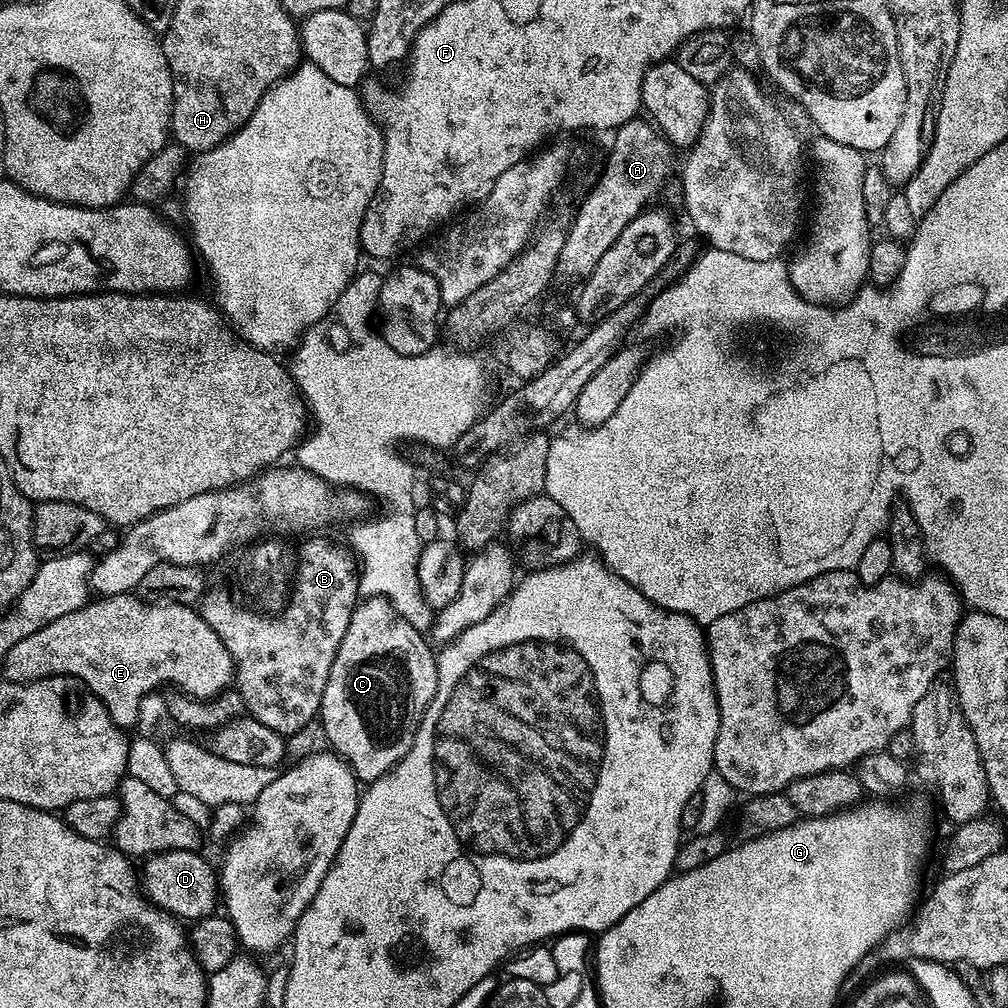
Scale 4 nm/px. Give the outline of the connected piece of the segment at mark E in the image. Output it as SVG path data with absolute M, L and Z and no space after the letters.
M127 592L105 596L95 602L89 602L70 614L62 614L62 618L54 618L50 626L42 626L38 634L22 638L22 642L18 642L18 646L14 646L14 650L10 650L2 661L3 679L15 684L32 684L48 676L72 676L103 704L113 724L121 730L135 729L143 696L165 686L175 686L187 696L205 702L211 702L221 692L233 687L236 667L230 658L230 650L226 650L222 638L210 630L195 607L187 604L149 604L139 595Z

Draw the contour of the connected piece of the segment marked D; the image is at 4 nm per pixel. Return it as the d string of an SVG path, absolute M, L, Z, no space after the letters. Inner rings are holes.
M170 850L143 861L144 869L138 872L138 883L149 902L175 916L177 921L195 922L213 915L218 908L218 872L208 865L208 860L199 851Z

